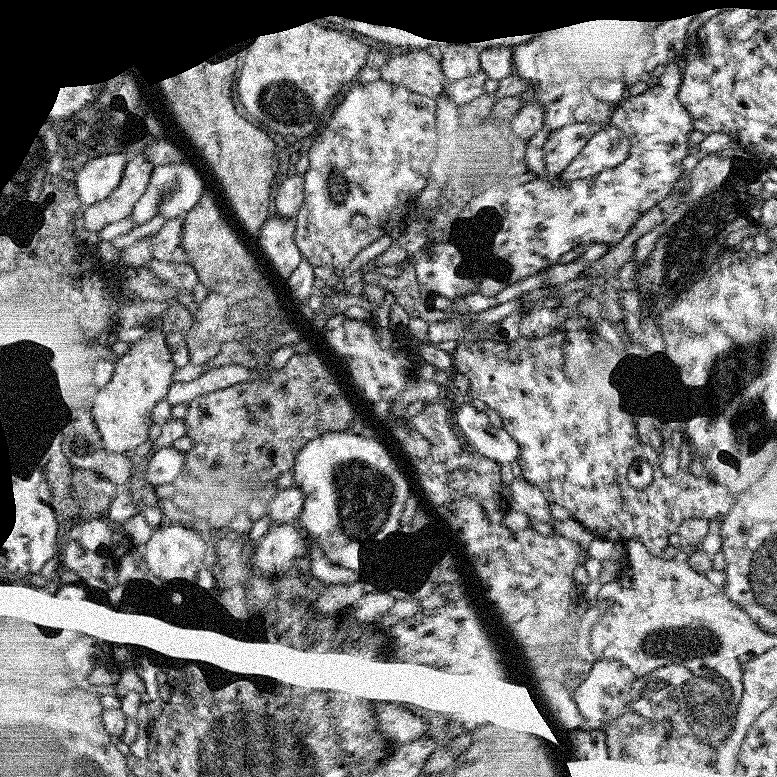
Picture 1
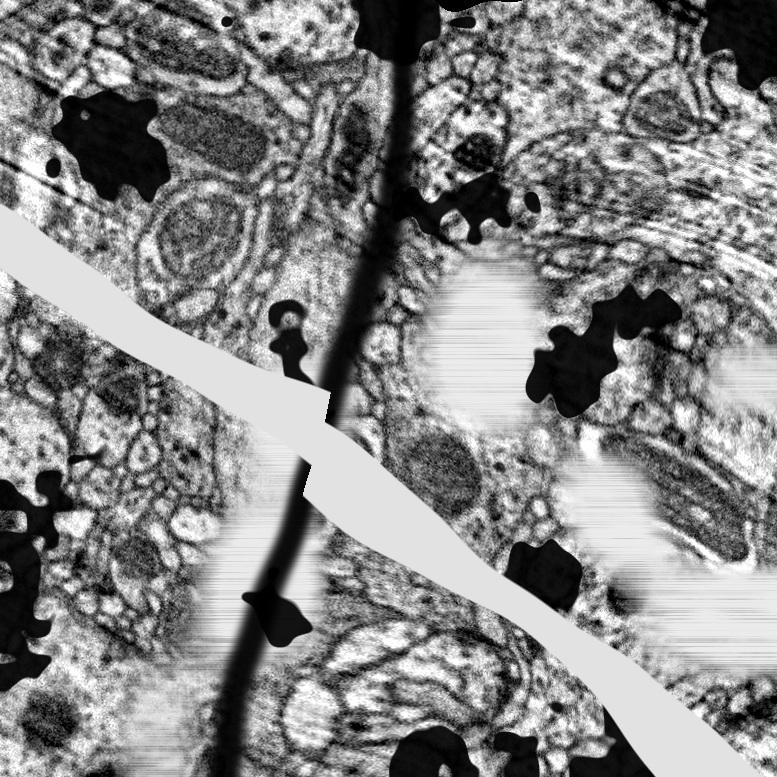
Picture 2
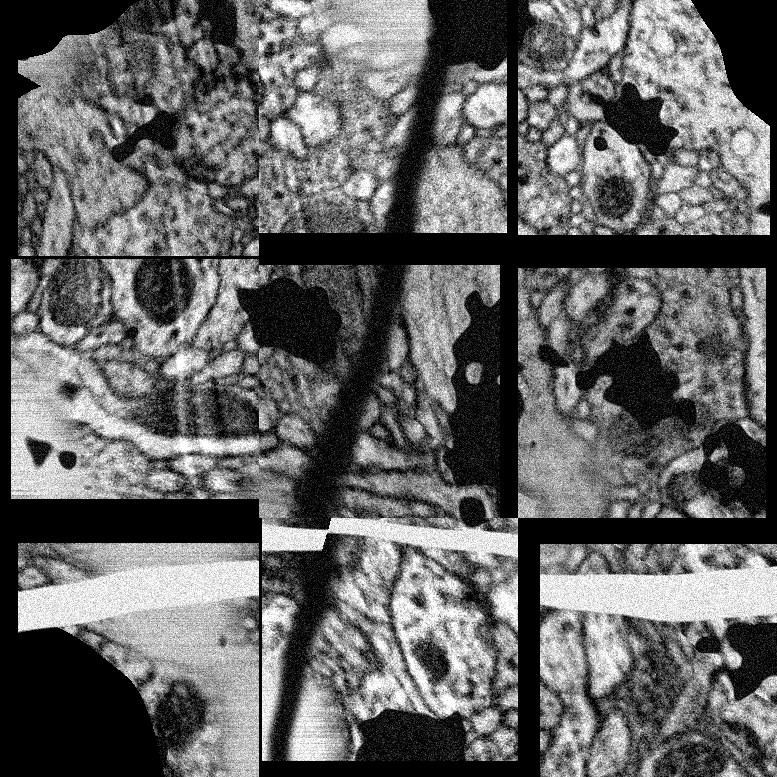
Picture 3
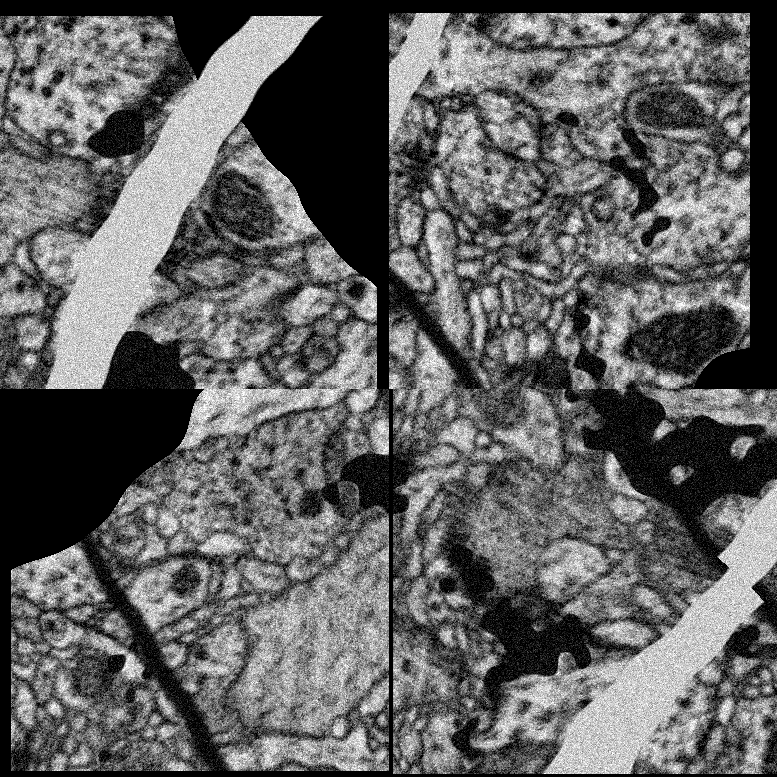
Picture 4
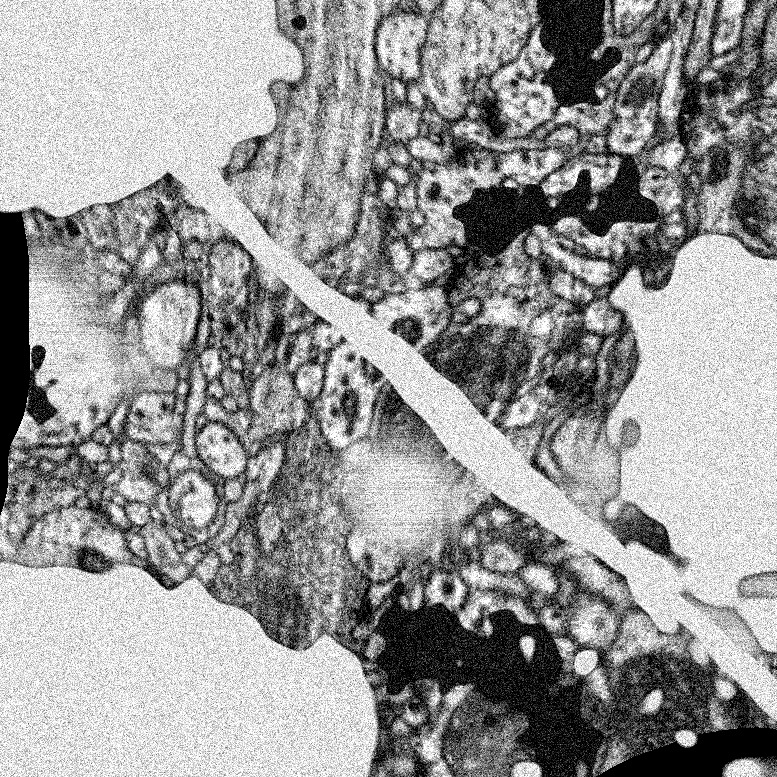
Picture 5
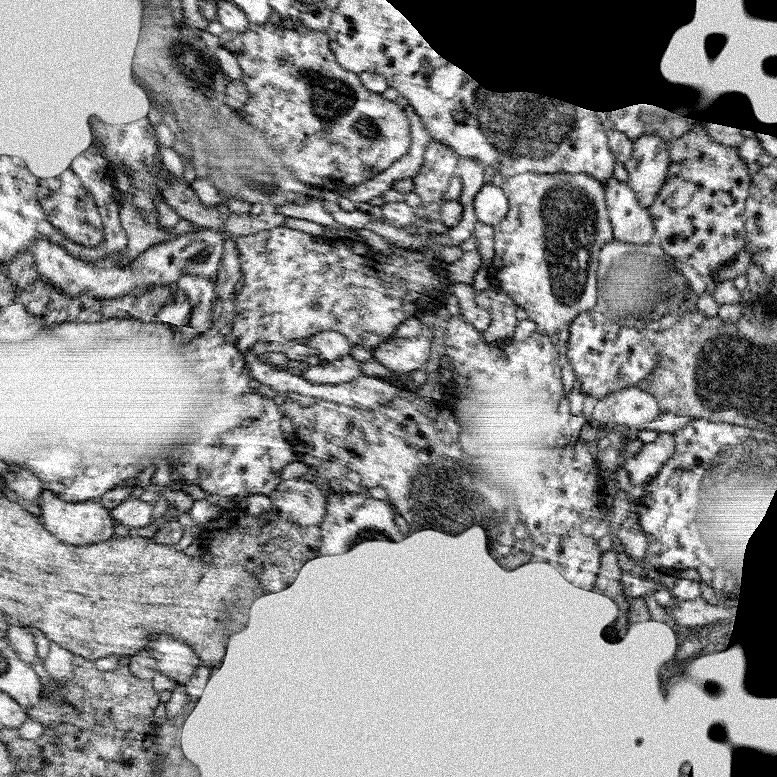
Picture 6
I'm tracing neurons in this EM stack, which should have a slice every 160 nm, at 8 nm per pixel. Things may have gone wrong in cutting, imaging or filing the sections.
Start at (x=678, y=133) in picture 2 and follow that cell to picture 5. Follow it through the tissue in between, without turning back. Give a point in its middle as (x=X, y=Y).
(x=637, y=101)

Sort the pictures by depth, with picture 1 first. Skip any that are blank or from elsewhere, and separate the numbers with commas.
1, 6, 5, 4, 3, 2

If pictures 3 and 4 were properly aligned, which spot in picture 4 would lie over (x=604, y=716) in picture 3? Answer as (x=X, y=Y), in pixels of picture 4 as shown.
(x=207, y=285)

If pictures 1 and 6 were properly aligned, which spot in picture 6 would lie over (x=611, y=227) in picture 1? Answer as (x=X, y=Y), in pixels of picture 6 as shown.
(x=173, y=184)

